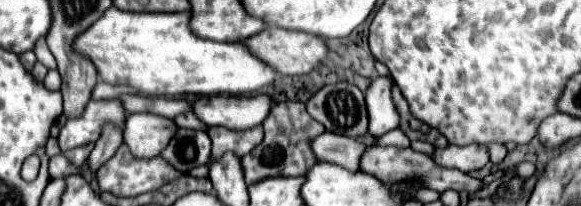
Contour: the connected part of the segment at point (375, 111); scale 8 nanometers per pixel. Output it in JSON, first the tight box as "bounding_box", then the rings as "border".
{"bounding_box":[365,76,399,138],"border":[[[377,76],[371,80],[371,86],[365,92],[369,110],[369,134],[377,138],[399,126],[399,112],[391,98],[391,86],[391,78]]]}

